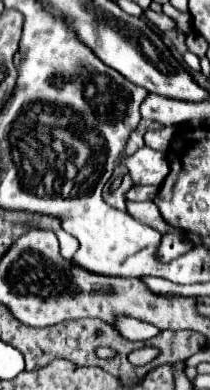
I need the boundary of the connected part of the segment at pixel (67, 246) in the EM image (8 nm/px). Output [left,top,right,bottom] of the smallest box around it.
[55,230,79,258]

